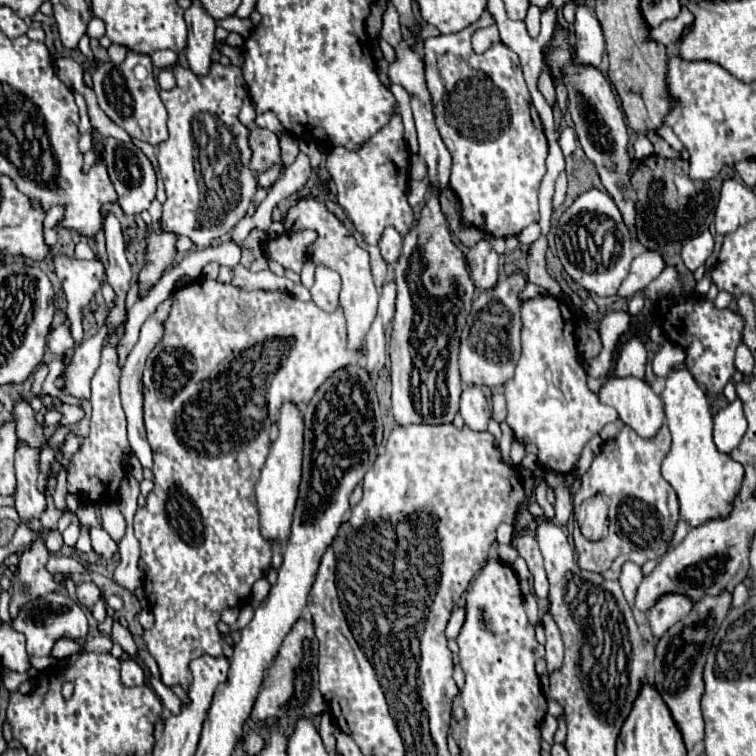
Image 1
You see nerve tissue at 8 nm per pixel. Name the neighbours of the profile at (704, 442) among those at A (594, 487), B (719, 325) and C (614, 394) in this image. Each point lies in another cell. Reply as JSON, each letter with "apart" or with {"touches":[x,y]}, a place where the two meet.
{"A":{"touches":[661,472]},"B":{"touches":[696,381]},"C":{"touches":[663,406]}}

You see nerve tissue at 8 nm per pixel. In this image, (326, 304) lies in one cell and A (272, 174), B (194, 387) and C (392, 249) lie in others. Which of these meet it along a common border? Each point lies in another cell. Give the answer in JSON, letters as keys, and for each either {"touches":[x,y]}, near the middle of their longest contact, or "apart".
{"A":"apart","B":{"touches":[321,308]},"C":"apart"}

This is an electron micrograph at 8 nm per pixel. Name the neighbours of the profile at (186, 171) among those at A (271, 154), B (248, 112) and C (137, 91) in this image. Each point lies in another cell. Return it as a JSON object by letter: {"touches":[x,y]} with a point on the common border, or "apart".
{"A":{"touches":[251,152]},"B":{"touches":[239,113]},"C":{"touches":[166,117]}}

